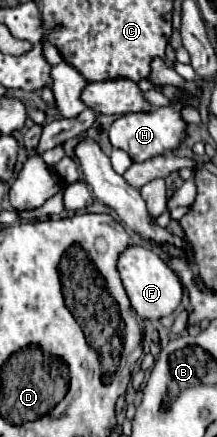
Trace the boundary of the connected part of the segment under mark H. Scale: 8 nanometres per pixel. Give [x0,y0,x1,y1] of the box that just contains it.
[109,89,201,163]

